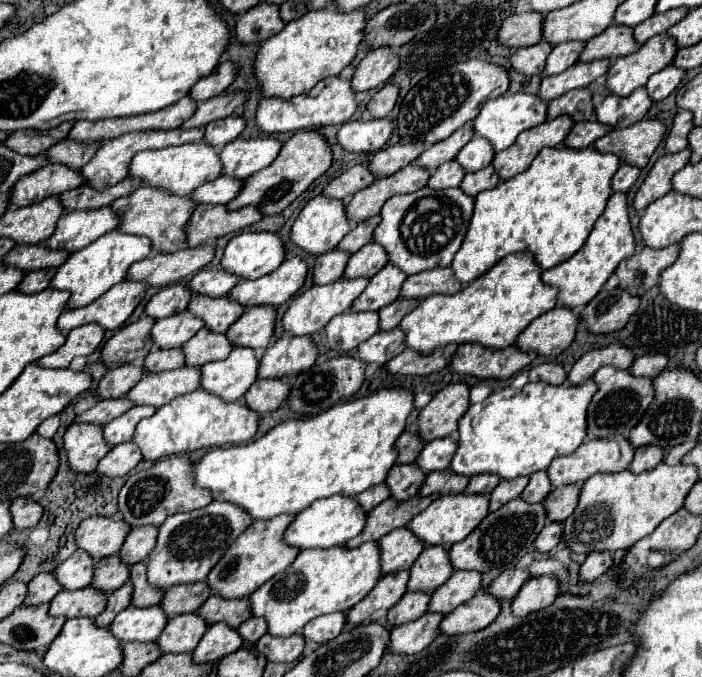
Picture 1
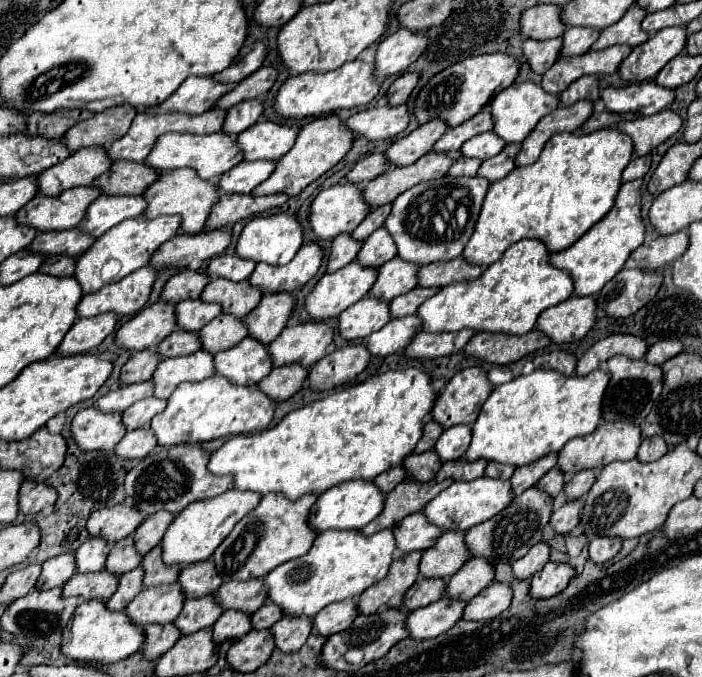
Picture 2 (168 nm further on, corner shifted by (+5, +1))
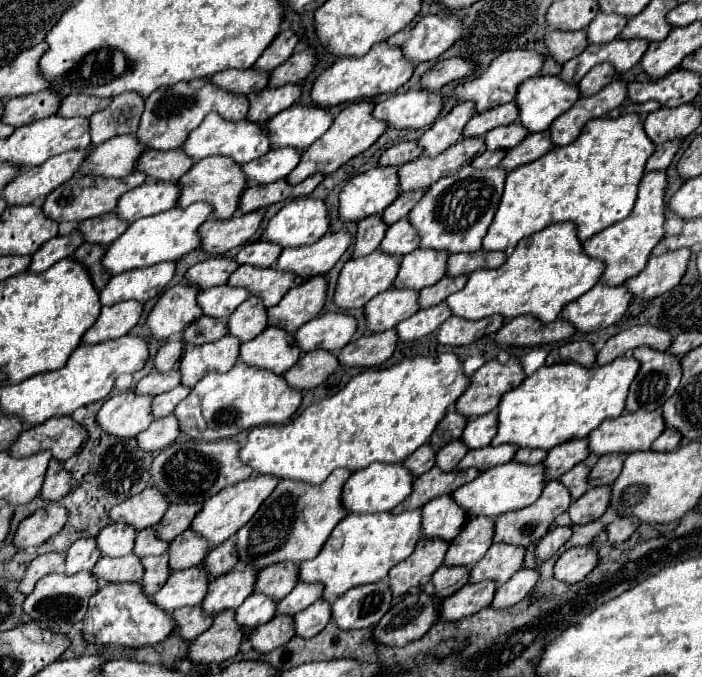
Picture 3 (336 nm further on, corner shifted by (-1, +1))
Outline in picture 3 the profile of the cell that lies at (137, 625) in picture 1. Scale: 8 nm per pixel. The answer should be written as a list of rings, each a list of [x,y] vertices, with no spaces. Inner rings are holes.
[[[196,565],[184,571],[174,571],[166,585],[152,597],[152,601],[164,611],[172,613],[184,605],[198,605],[208,591],[210,575],[204,565]]]

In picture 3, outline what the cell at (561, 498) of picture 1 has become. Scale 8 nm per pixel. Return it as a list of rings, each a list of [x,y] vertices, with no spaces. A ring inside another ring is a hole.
[[[624,453],[602,455],[602,457],[598,459],[598,463],[594,465],[588,483],[590,483],[592,487],[614,483],[616,477],[618,477],[620,471],[622,471],[622,465],[624,465]]]

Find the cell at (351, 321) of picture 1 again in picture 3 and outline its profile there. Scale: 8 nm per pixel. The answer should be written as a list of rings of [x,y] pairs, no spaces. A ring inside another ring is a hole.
[[[388,289],[376,295],[366,307],[366,325],[372,333],[394,329],[400,321],[412,317],[420,309],[418,291],[412,289]]]

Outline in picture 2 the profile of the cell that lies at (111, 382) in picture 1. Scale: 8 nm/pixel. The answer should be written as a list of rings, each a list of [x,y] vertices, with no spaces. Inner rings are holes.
[[[154,349],[132,353],[132,357],[122,367],[120,385],[132,385],[132,383],[148,381],[158,363],[160,363],[160,357],[158,357],[158,353]]]

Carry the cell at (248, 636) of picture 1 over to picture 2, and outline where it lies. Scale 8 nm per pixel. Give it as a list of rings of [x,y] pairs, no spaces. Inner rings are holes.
[[[264,603],[256,613],[252,613],[252,629],[262,631],[262,629],[270,629],[278,619],[282,619],[282,609],[276,607],[274,603]]]

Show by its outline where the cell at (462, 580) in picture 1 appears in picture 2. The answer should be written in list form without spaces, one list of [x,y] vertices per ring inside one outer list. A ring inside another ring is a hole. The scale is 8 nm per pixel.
[[[470,557],[458,573],[454,573],[448,579],[446,585],[446,597],[450,599],[464,599],[470,601],[474,595],[478,595],[490,581],[494,579],[494,569],[486,559]]]

